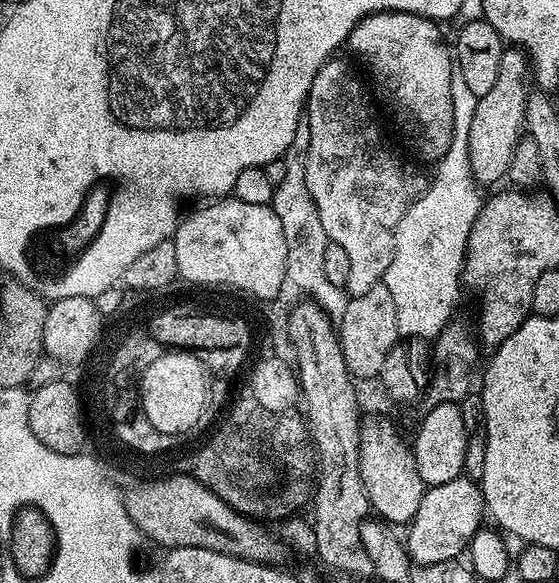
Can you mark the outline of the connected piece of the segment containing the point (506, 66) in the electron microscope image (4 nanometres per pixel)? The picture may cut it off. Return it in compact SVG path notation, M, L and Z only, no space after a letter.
M519 48L509 49L502 56L502 64L498 64L498 77L494 79L490 92L486 92L486 96L476 100L474 120L470 120L468 151L472 175L481 184L496 182L508 173L510 156L516 145L520 143L522 131L525 129L524 117L530 93L528 82L530 86L528 55Z

